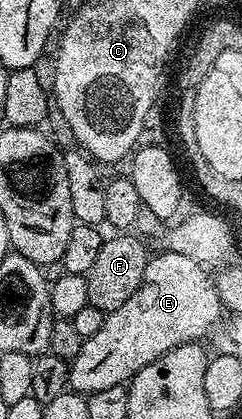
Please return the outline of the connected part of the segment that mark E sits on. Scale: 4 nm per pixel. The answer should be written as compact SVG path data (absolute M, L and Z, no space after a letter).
M161 251L162 254L147 261L144 280L118 309L107 313L105 322L99 332L83 341L80 352L70 362L69 387L75 393L89 396L105 388L125 385L144 367L158 359L164 352L180 347L185 343L201 341L216 328L214 327L224 315L224 307L219 298L217 283L208 276L209 271L201 262L179 253Z

